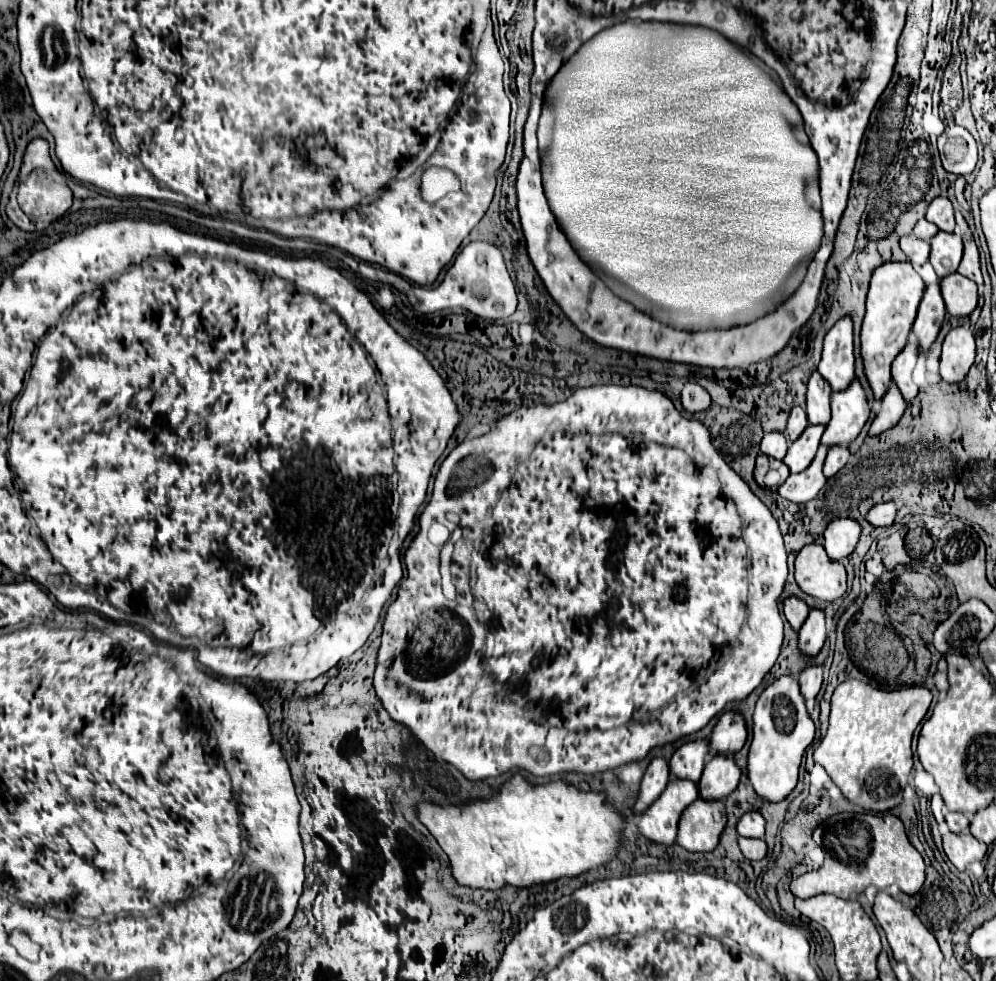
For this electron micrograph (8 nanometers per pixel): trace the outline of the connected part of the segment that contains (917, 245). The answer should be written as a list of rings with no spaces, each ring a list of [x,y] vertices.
[[[903,236],[899,240],[900,247],[913,266],[923,265],[928,261],[930,243],[912,236]]]

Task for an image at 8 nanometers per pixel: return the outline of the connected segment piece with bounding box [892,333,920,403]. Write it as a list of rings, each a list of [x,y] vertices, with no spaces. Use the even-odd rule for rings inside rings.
[[[910,333],[906,347],[900,351],[900,355],[894,359],[892,363],[892,381],[902,389],[902,395],[906,397],[906,401],[910,403],[916,393],[918,387],[912,381],[912,371],[916,367],[916,361],[920,357],[920,349],[918,349],[918,339],[914,333]]]

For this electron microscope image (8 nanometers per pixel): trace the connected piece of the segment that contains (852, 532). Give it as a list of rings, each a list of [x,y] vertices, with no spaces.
[[[834,519],[828,523],[826,531],[824,531],[824,547],[826,553],[834,559],[840,561],[844,557],[848,557],[862,533],[862,525],[858,519]]]

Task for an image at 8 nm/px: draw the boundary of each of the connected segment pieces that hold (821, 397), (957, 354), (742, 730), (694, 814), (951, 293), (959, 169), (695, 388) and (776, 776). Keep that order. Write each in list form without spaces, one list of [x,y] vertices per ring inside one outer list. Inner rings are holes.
[[[814,371],[806,393],[806,413],[810,423],[826,425],[830,421],[830,395],[832,395],[830,383],[824,381],[820,373]]]
[[[960,325],[948,331],[944,345],[942,345],[942,357],[940,357],[940,375],[946,383],[960,383],[964,381],[968,369],[974,363],[976,345],[974,345],[974,333],[968,325]]]
[[[726,711],[720,715],[710,735],[710,747],[714,749],[714,753],[732,755],[744,747],[746,737],[748,737],[748,729],[742,713]]]
[[[698,797],[680,817],[676,843],[694,853],[714,851],[720,843],[726,821],[724,801],[706,801]]]
[[[952,273],[940,281],[946,311],[954,317],[970,315],[978,305],[978,285],[960,273]]]
[[[950,125],[938,137],[938,151],[946,171],[954,175],[968,175],[974,171],[978,161],[976,141],[968,129]]]
[[[686,383],[684,389],[682,389],[682,407],[690,413],[698,413],[698,411],[704,411],[710,407],[712,399],[708,395],[708,391],[704,387],[700,387],[698,383]]]
[[[782,675],[764,689],[756,701],[752,735],[754,737],[748,753],[748,781],[762,799],[774,803],[782,801],[796,787],[802,755],[814,741],[814,721],[806,711],[804,697],[794,675]]]

